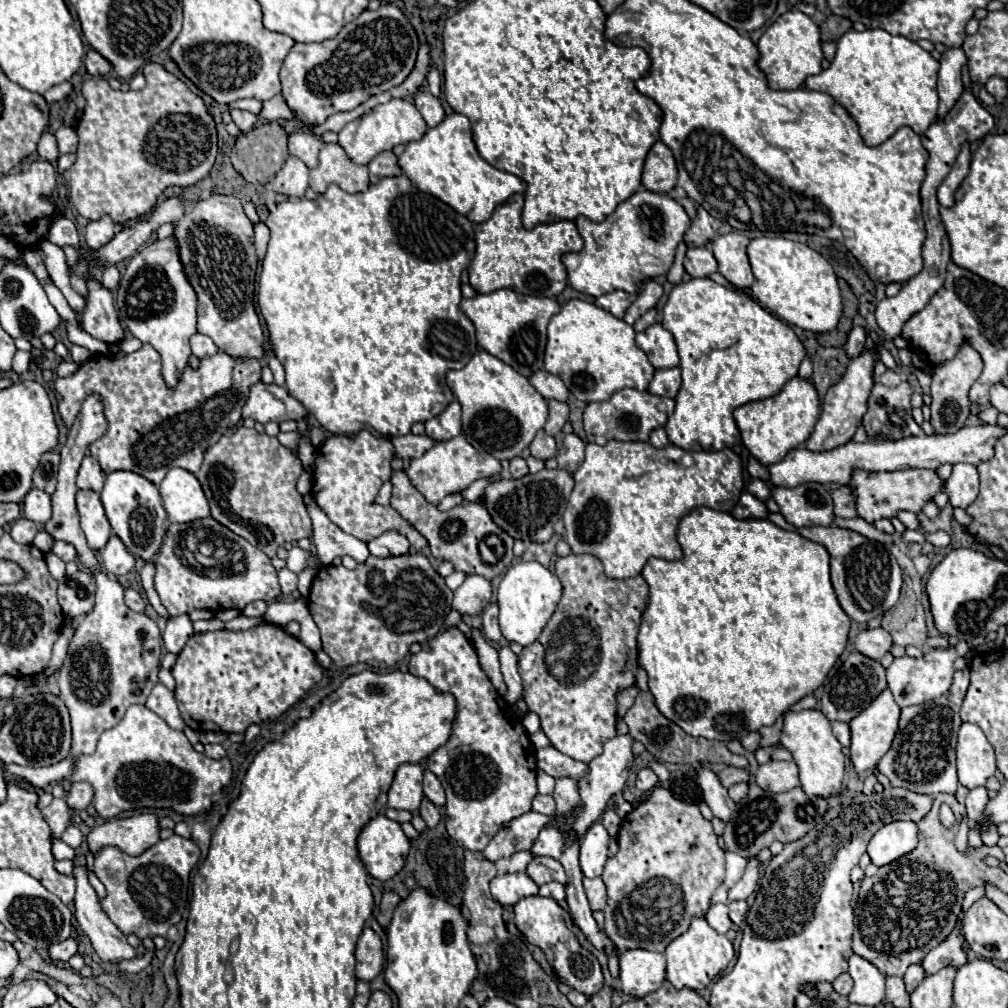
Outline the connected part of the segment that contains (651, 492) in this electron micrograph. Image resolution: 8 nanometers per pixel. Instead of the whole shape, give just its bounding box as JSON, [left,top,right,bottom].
[563,440,743,578]

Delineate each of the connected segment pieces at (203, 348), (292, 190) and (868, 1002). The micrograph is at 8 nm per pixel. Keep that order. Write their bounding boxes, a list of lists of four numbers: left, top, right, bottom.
[[191,332,217,360],[271,156,309,198],[847,954,885,1006]]

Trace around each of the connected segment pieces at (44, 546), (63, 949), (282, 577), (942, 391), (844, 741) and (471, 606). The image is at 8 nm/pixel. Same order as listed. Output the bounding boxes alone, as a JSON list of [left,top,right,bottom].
[[33,529,53,554],[49,938,77,962],[279,568,297,594],[931,344,983,434],[833,722,851,748],[453,576,491,616]]

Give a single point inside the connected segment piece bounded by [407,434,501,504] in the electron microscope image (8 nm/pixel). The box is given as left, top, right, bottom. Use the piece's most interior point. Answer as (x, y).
(449, 467)

